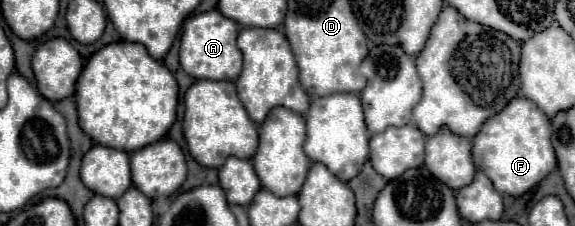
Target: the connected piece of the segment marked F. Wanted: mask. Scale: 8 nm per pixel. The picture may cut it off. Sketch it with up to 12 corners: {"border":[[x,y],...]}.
{"border":[[514,97],[474,137],[506,195],[556,169],[550,119]]}

